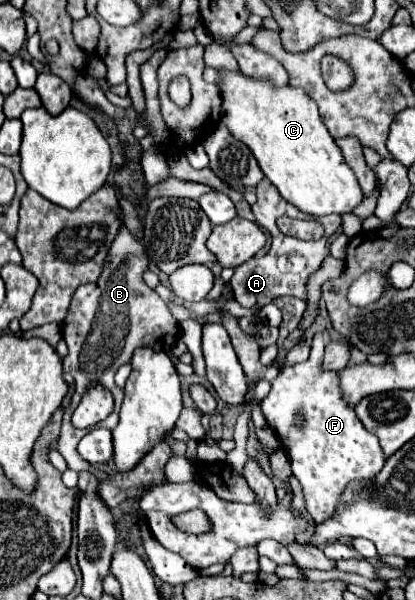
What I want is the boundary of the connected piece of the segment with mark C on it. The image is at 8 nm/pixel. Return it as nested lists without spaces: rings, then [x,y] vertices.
[[[218,70],[218,76],[218,90],[222,94],[222,122],[232,132],[232,136],[236,136],[236,140],[244,142],[252,150],[260,170],[278,188],[282,198],[312,216],[352,212],[362,202],[362,190],[354,172],[344,162],[340,148],[326,130],[318,114],[316,102],[304,90],[294,88],[290,84],[278,88],[268,80],[246,78],[246,74],[240,70]]]

